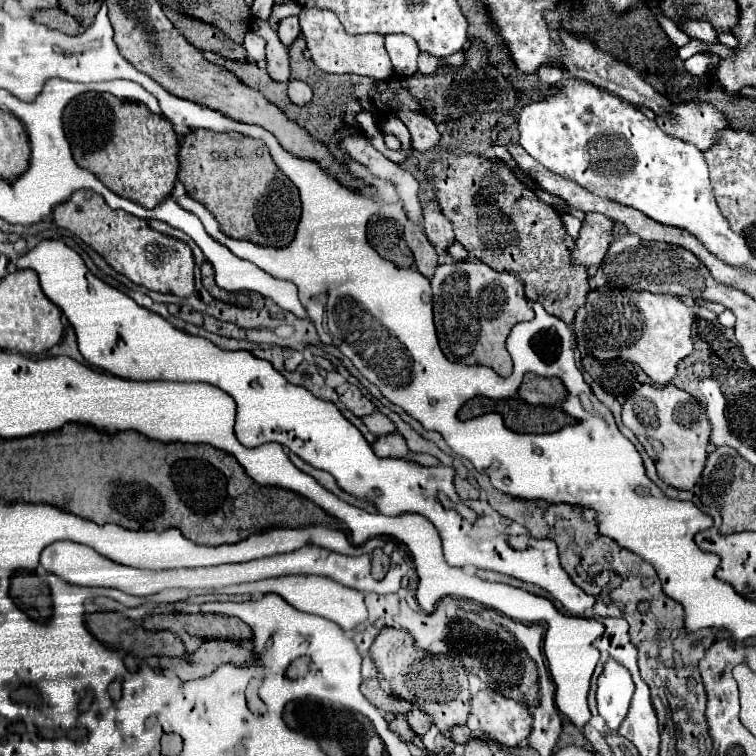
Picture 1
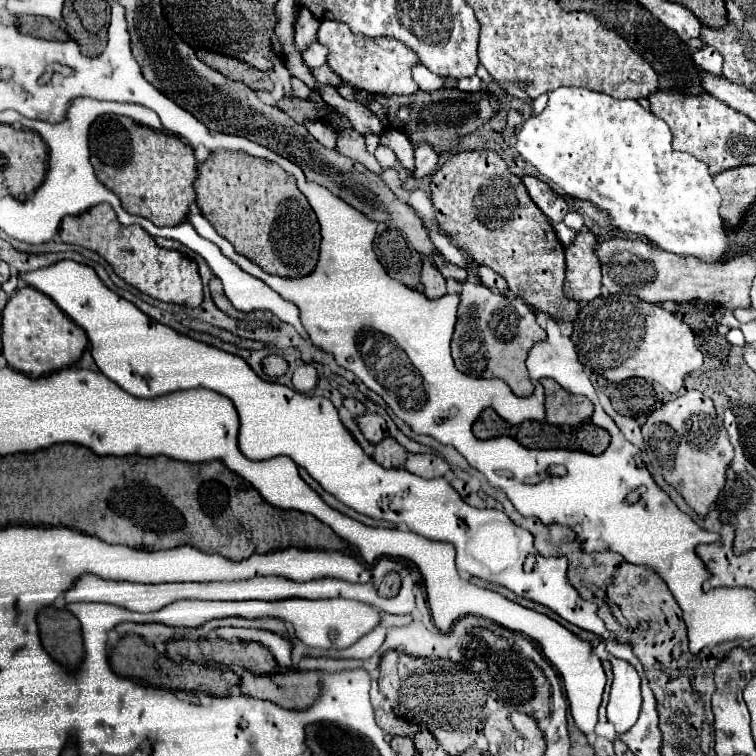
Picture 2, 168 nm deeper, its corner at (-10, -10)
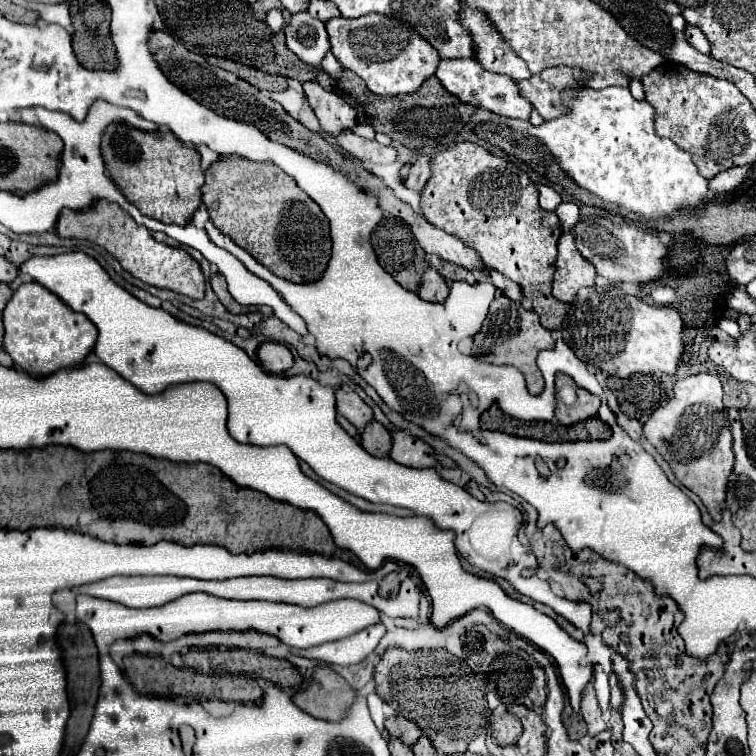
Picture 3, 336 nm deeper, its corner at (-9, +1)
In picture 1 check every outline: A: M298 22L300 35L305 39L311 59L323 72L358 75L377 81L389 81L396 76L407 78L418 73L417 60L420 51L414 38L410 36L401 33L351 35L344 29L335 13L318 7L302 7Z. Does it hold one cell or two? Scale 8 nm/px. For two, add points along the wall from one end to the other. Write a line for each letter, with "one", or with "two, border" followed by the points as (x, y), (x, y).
A: two, border (384, 35), (384, 48), (396, 75)

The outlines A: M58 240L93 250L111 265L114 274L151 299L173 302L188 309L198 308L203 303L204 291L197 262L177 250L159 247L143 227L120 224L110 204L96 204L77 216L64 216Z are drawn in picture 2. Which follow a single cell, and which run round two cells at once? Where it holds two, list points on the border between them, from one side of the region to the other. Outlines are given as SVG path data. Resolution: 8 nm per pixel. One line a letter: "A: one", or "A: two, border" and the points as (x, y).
A: one

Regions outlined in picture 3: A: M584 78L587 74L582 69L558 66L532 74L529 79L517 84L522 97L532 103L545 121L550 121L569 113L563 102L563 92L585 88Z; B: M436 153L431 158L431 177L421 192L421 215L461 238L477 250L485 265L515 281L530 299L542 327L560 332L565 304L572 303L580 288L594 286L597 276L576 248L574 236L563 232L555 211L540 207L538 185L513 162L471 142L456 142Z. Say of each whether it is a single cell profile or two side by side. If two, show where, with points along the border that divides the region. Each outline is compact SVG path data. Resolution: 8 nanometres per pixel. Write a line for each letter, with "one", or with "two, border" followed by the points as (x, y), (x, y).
A: one
B: two, border (563, 232), (559, 236), (556, 245), (556, 259), (550, 287), (551, 294), (564, 304)

